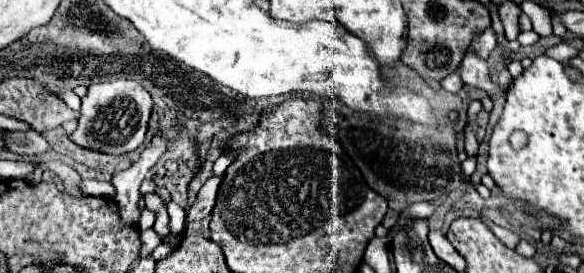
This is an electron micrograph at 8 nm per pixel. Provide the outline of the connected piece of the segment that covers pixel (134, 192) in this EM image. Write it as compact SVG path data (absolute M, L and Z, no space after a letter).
M155 137L153 143L143 151L141 159L131 165L127 171L113 175L113 187L115 187L115 203L119 207L119 219L127 227L139 225L139 199L141 199L141 179L145 179L145 173L157 163L159 155L165 151L165 139Z

